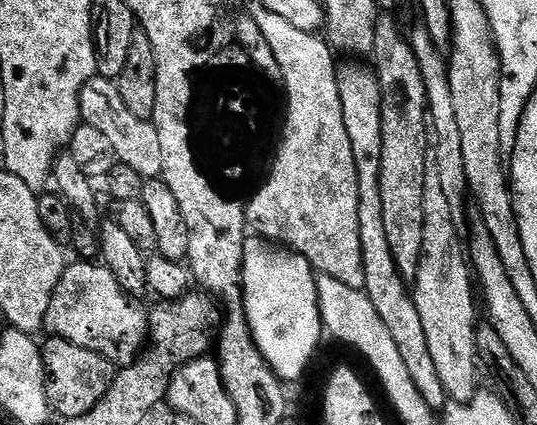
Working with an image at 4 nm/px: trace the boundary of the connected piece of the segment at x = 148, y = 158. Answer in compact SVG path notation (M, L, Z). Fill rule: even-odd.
M93 77L80 90L80 118L87 126L106 133L110 149L114 149L117 163L125 163L147 181L162 176L162 145L158 142L158 129L151 119L134 117L122 102L115 82L110 79Z

